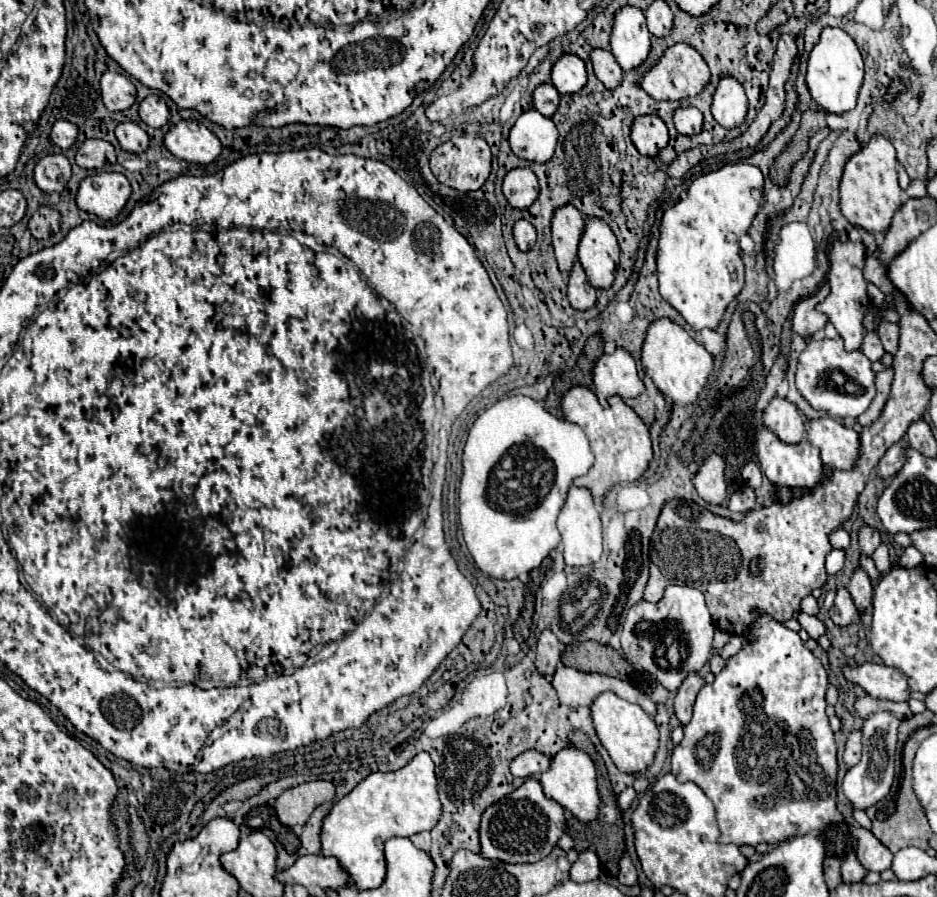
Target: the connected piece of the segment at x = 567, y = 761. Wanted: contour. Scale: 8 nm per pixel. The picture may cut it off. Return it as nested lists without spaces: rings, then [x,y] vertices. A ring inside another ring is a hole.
[[[573,746],[561,750],[557,758],[551,760],[551,766],[545,774],[541,774],[541,784],[545,790],[545,796],[561,804],[565,810],[569,810],[577,820],[581,822],[593,822],[599,818],[599,792],[597,792],[597,772],[591,762],[591,758]]]

